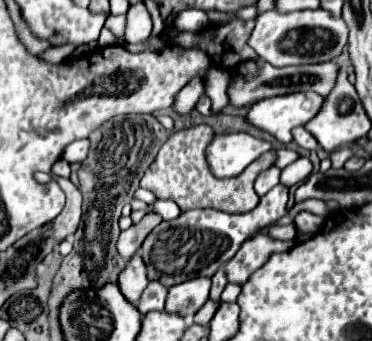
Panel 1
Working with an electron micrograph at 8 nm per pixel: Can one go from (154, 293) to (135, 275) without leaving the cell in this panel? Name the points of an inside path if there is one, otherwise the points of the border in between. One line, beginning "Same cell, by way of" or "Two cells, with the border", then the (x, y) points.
Two cells, with the border (136, 306), (149, 282)

